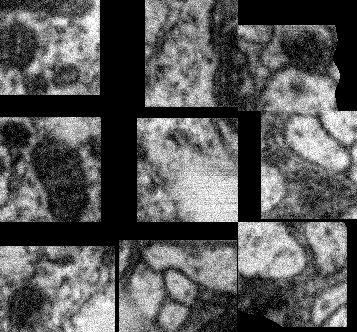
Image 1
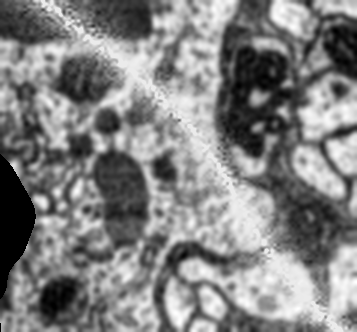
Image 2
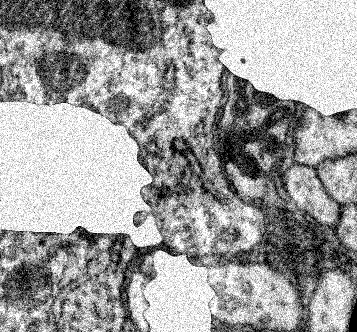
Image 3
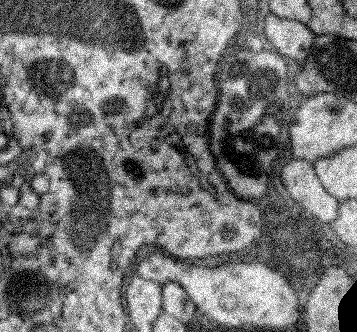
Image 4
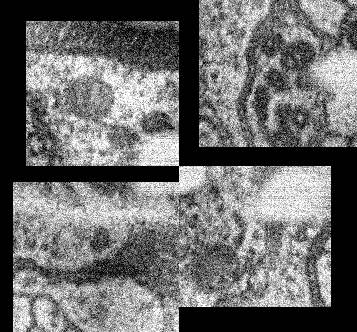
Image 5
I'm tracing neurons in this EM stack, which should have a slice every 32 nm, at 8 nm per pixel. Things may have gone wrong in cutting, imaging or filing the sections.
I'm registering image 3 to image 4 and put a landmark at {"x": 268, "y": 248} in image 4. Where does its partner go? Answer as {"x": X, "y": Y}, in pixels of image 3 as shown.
{"x": 271, "y": 252}

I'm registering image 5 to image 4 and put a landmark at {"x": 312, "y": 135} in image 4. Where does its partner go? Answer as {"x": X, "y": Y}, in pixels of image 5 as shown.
{"x": 345, "y": 109}

